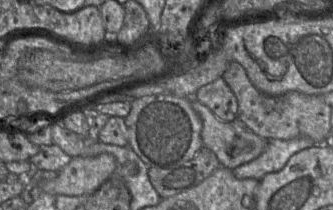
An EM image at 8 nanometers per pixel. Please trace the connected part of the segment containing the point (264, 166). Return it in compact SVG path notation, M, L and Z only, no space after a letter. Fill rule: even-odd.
M309 138L291 140L268 140L264 152L256 159L232 169L238 179L255 178L260 180L268 173L278 172L284 168L288 160L297 152L316 145Z

